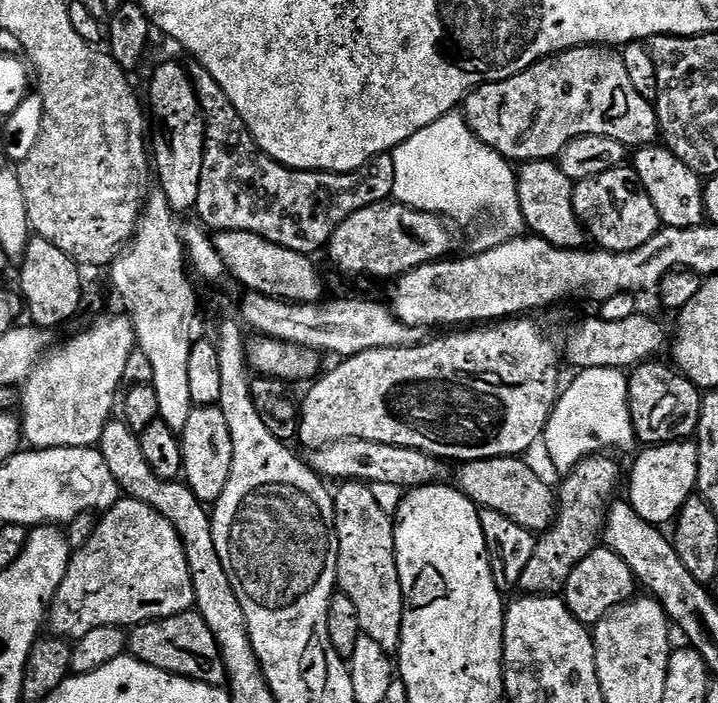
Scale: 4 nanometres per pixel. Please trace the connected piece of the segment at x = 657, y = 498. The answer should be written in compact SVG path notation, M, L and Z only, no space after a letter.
M677 442L648 446L643 451L632 464L632 477L626 480L627 503L646 523L671 525L701 483L700 449L692 442Z

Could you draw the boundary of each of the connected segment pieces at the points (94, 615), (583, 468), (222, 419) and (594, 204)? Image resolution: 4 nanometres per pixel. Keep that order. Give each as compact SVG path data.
M121 498L99 517L100 525L92 532L92 537L71 553L66 578L58 586L46 617L46 624L57 637L69 642L81 640L90 630L102 626L114 626L125 630L148 620L161 620L189 611L196 602L196 590L192 585L192 571L184 553L184 543L175 526L162 514L158 514L149 504L140 500Z
M597 454L589 456L583 460L573 472L567 473L563 477L564 485L558 488L558 507L556 518L552 522L552 527L543 533L534 543L534 554L530 554L530 562L526 562L526 570L518 573L520 579L520 592L529 596L550 596L563 593L564 584L574 574L578 562L586 558L601 543L604 522L608 515L610 499L616 492L616 487L621 487L620 464L616 460L611 460L611 455Z
M218 406L193 407L182 433L184 450L183 479L193 494L205 505L215 505L217 498L226 490L230 470L234 462L234 442L230 436L226 414Z
M635 167L606 170L594 178L575 181L572 201L585 233L596 239L595 247L606 252L633 252L656 237L662 225L650 194L640 184Z

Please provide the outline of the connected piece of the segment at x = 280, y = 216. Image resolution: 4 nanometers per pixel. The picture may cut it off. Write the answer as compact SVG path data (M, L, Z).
M199 66L193 69L192 82L207 117L204 165L194 212L209 229L257 232L278 246L316 254L323 244L325 247L331 241L334 230L338 230L350 214L371 204L383 204L392 196L394 162L391 155L375 156L369 164L353 172L299 172L288 168L257 147L240 111L228 101L222 86L214 82L211 74Z

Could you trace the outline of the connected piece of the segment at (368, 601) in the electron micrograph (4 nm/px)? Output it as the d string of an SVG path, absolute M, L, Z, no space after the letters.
M344 482L337 488L340 489L334 492L338 546L336 583L339 591L354 602L361 633L374 638L382 650L395 653L400 646L404 601L397 598L400 596L400 581L396 578L393 517L378 506L378 498L374 498L367 483Z

